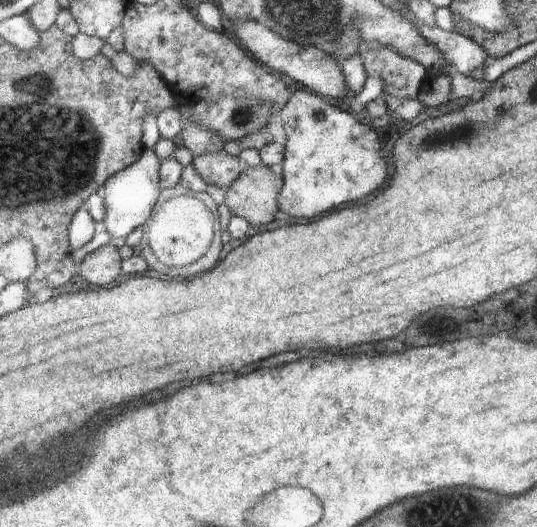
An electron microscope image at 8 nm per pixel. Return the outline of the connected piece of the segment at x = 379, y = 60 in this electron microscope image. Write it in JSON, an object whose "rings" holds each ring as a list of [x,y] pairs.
{"rings":[[[365,45],[361,52],[368,75],[379,74],[385,82],[384,94],[417,98],[429,70],[418,61],[402,56],[391,46]]]}

